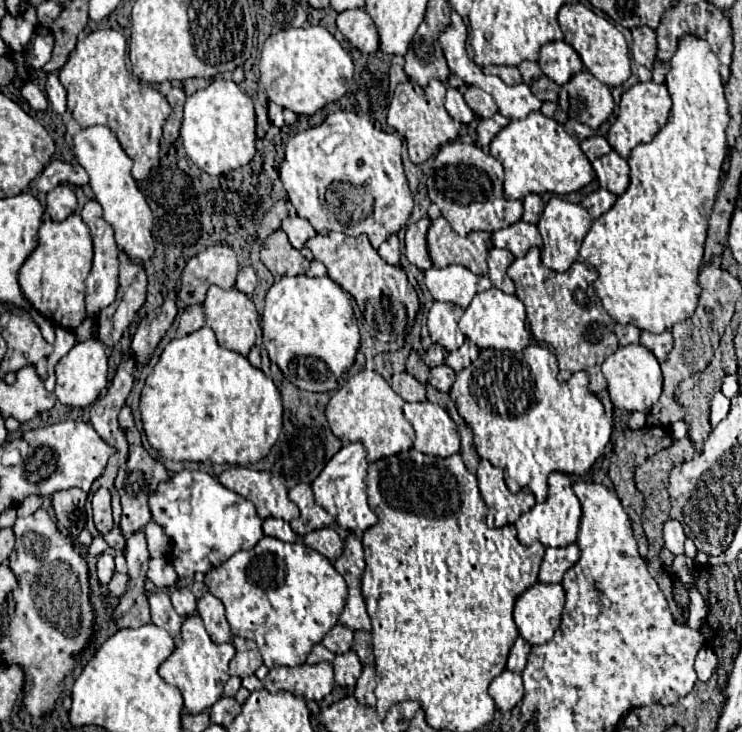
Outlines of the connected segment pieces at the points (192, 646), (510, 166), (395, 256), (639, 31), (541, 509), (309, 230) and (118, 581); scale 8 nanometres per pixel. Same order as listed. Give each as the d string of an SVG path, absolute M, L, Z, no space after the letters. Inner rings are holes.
M194 613L188 615L182 623L182 645L178 645L172 655L160 665L160 677L178 687L184 697L184 707L188 713L202 713L208 711L224 691L224 685L228 681L228 663L234 657L234 645L232 643L214 643L206 629L202 619Z
M532 111L522 121L510 121L490 143L490 155L504 167L504 197L524 199L528 193L572 193L594 179L594 169L582 153L576 139L572 139L564 125Z
M390 235L378 249L380 257L390 263L390 265L398 265L400 261L400 243L398 243L398 237L396 235Z
M636 27L632 29L632 57L638 65L644 65L652 71L656 59L656 33L650 27Z
M552 473L548 477L548 499L544 503L536 503L530 511L522 513L520 519L516 521L518 529L518 541L522 545L532 545L532 543L542 543L544 547L566 547L576 541L578 533L578 523L580 523L580 501L572 491L572 481L564 473Z
M298 215L286 217L286 219L282 221L282 231L288 235L288 241L290 241L292 247L296 247L296 249L302 249L304 243L306 243L310 237L316 235L316 231L314 231L314 227L310 225L310 221L308 221L308 219L302 219L302 217L298 217Z
M116 573L108 583L108 589L110 589L110 597L122 597L128 591L128 575Z

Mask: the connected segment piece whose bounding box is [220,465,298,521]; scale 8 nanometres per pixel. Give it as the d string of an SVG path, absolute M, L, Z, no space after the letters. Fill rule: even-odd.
M231 465L222 475L220 483L230 491L250 499L262 519L280 517L292 521L298 517L298 507L288 497L288 489L268 471L256 471L246 466Z

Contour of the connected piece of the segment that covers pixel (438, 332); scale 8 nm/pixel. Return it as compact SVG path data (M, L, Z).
M436 301L428 313L430 339L442 345L446 351L458 349L458 321L462 315L464 309L456 303Z

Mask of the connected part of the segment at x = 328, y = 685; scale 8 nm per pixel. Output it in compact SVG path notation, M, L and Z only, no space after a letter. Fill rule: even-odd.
M326 661L316 665L304 663L298 667L272 667L262 679L262 685L270 693L284 689L294 695L302 695L306 701L320 701L334 687L334 673L332 665Z

